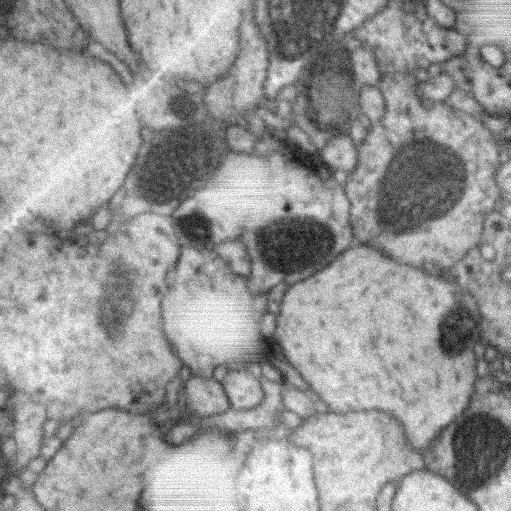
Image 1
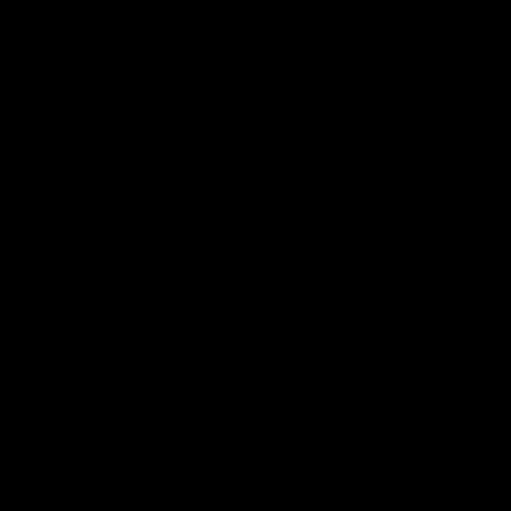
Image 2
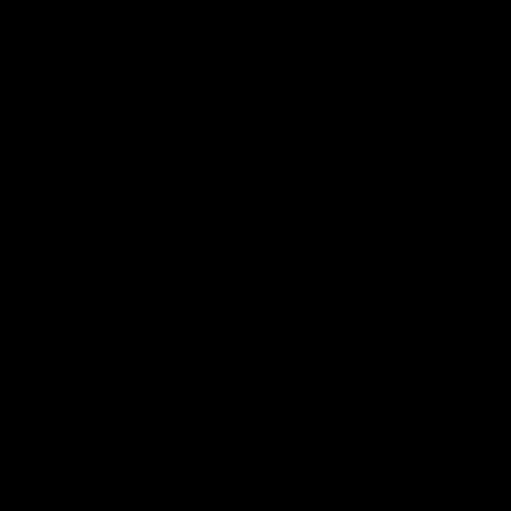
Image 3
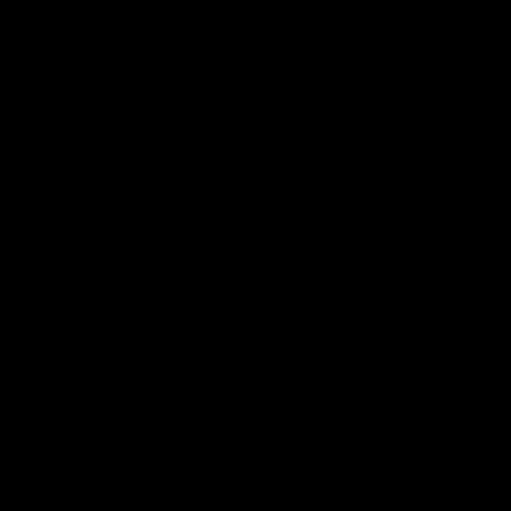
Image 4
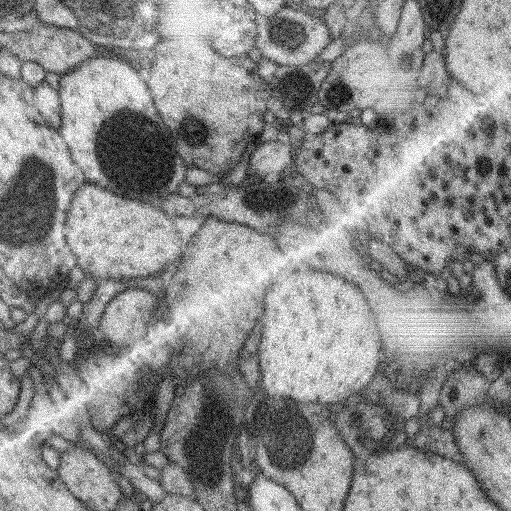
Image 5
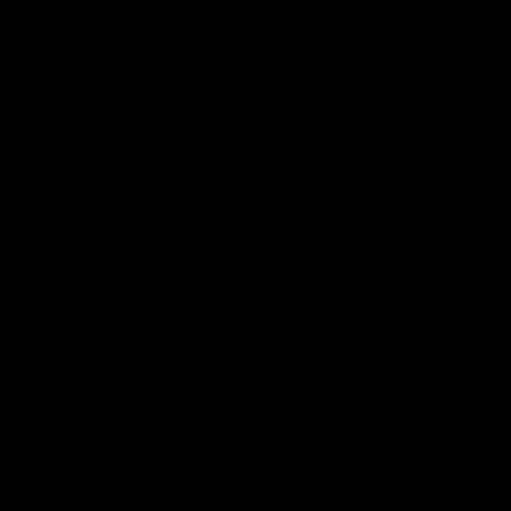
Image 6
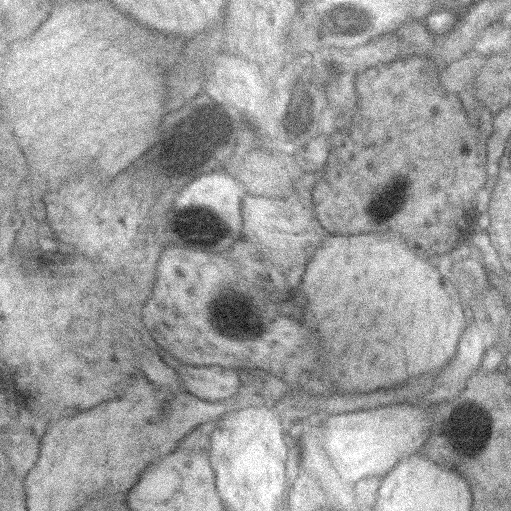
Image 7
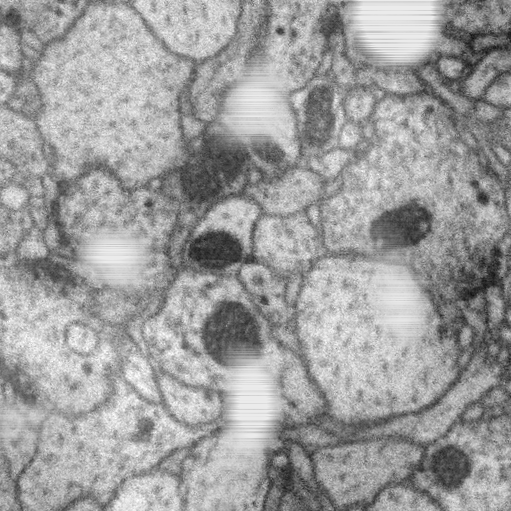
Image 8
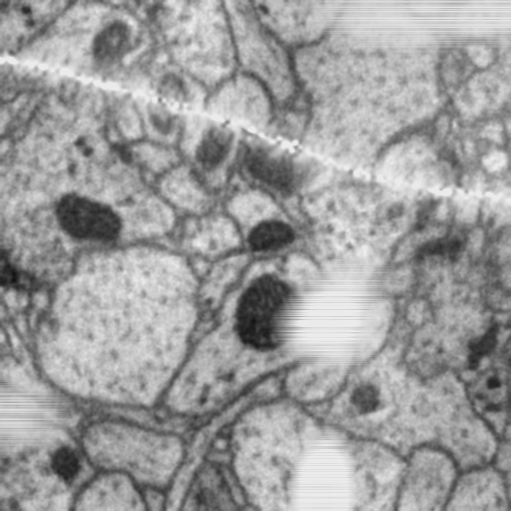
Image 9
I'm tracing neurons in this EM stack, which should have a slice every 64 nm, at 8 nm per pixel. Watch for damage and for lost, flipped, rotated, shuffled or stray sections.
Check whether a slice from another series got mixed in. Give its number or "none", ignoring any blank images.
5

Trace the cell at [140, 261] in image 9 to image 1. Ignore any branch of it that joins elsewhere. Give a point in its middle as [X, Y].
[363, 334]

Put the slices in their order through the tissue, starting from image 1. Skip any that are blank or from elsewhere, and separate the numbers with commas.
1, 7, 8, 9

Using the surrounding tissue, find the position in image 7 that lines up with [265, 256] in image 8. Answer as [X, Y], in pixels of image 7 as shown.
[261, 236]

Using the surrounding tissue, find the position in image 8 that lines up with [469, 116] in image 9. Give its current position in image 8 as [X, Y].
[28, 150]

